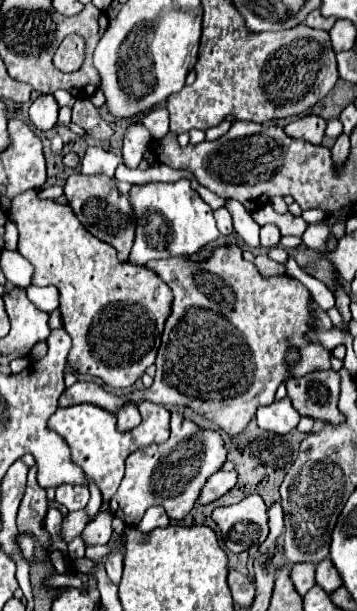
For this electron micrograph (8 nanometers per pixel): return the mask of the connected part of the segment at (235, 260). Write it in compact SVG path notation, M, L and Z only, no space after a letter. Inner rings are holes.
M236 244L214 248L202 262L194 262L188 256L172 256L168 260L150 260L144 266L156 272L174 294L154 362L154 384L130 396L112 396L94 382L78 380L62 392L60 406L88 402L108 412L116 412L120 404L140 400L162 406L186 406L214 422L222 434L236 436L244 432L258 406L274 402L276 388L290 376L284 362L290 344L302 352L302 360L294 368L296 376L330 368L330 352L302 338L310 330L306 310L310 292L286 274L262 278L256 266L242 258L242 250Z

